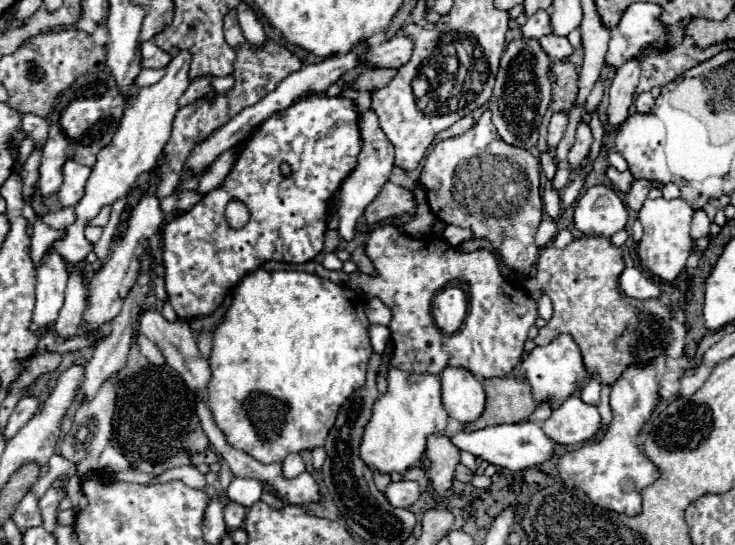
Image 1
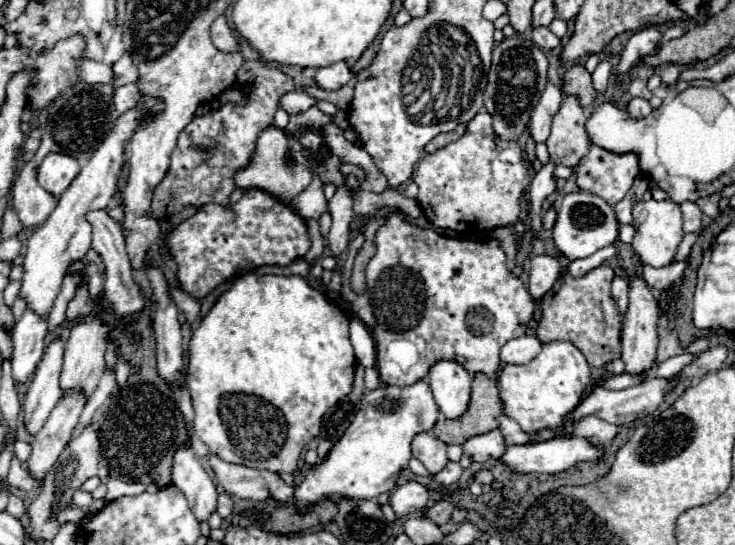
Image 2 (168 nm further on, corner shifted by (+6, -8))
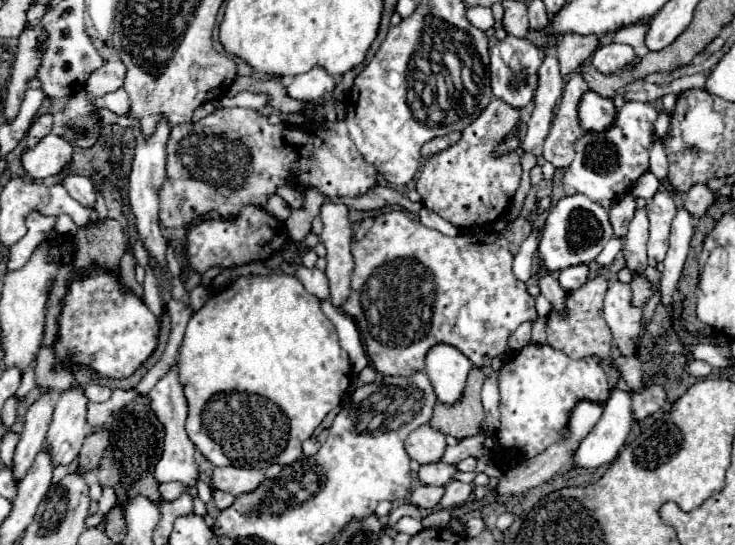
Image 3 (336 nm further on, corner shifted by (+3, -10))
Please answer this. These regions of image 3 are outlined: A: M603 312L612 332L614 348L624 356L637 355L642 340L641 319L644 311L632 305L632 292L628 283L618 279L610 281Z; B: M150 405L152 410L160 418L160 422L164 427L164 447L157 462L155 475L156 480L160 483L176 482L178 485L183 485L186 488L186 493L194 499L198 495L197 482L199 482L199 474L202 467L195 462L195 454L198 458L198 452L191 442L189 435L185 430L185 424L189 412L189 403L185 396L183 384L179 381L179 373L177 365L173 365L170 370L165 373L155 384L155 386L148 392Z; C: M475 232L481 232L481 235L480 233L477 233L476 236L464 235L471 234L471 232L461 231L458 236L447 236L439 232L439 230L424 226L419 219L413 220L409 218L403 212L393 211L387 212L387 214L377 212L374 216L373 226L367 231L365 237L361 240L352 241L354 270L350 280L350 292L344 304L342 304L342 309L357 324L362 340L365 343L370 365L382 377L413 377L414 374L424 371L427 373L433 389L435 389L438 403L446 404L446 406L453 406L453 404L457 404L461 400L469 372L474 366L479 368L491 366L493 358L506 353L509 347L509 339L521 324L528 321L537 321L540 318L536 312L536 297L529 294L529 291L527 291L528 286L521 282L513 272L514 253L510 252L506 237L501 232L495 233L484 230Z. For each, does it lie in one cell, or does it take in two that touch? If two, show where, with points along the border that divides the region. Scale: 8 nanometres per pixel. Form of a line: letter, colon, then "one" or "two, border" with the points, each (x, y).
A: one
B: one
C: two, border (474, 365), (456, 347), (440, 343), (435, 345), (426, 354), (424, 370)

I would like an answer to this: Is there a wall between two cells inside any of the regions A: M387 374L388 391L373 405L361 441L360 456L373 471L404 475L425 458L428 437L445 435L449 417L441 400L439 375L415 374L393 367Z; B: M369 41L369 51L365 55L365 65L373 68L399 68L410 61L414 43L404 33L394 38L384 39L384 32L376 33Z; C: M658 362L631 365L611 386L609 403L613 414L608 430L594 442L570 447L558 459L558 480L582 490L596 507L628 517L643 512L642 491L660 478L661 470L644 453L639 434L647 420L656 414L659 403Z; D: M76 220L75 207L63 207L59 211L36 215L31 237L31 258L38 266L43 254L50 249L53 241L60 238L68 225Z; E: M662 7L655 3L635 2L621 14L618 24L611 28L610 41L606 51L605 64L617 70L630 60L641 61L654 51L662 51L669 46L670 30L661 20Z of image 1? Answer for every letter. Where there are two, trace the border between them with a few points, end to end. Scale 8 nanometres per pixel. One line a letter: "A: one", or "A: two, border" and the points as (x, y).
A: one
B: one
C: one
D: two, border (41, 216), (46, 223), (51, 227), (57, 228), (62, 233)
E: one

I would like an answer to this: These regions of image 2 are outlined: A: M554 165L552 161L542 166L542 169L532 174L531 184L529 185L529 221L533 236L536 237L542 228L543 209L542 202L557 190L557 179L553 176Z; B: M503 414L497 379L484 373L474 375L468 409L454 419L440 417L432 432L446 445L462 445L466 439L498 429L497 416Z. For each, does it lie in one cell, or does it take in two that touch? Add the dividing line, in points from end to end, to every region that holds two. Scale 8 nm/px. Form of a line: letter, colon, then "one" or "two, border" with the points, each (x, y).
A: one
B: one

